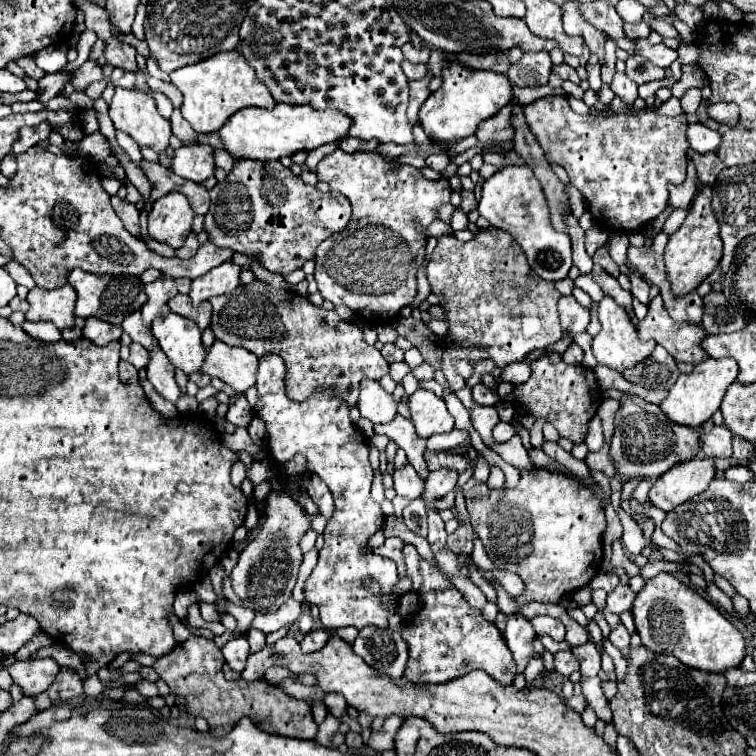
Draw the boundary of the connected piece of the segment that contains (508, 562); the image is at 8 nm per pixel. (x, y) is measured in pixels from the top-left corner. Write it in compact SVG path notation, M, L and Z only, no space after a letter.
M533 467L531 471L521 471L521 481L515 489L509 491L489 489L485 483L477 483L475 479L469 479L463 485L463 495L465 495L467 511L471 515L471 523L479 539L483 541L487 555L501 569L521 575L525 583L525 591L521 597L517 597L519 605L531 601L557 603L563 595L567 597L577 589L587 587L589 581L599 573L603 559L601 535L605 531L607 521L599 495L595 495L581 481L571 479L565 473Z

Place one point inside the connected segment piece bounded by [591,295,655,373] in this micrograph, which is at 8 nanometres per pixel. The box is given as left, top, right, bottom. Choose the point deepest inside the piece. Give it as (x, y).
(618, 345)

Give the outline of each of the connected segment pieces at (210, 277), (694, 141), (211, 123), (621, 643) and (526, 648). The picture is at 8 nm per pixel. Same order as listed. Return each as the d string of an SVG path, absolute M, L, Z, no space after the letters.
M225 261L219 267L211 269L209 273L193 279L191 283L191 301L197 307L201 301L213 297L213 295L225 295L235 291L235 287L239 287L239 273L241 267L235 265L233 261Z
M703 123L689 125L689 129L687 129L687 139L689 139L691 149L697 151L697 153L715 151L715 149L719 147L719 143L721 143L719 131L709 129L709 127L705 127Z
M233 49L231 53L215 53L215 57L177 69L169 77L171 83L183 93L181 113L197 133L219 131L223 123L243 107L275 107L271 91L263 85L263 81L259 81L255 69L251 69L239 49Z
M619 623L619 625L611 631L609 641L611 641L619 651L627 651L627 649L629 649L629 633L627 633L627 629Z
M511 615L507 621L507 627L503 631L503 637L517 663L517 673L523 673L527 663L535 655L533 641L537 639L537 635L533 631L533 625L523 615Z

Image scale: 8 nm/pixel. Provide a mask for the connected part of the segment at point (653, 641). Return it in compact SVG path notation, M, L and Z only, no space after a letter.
M659 573L649 579L637 593L631 613L647 649L659 655L673 655L687 667L725 673L731 667L739 667L745 657L745 639L737 627L671 573Z

